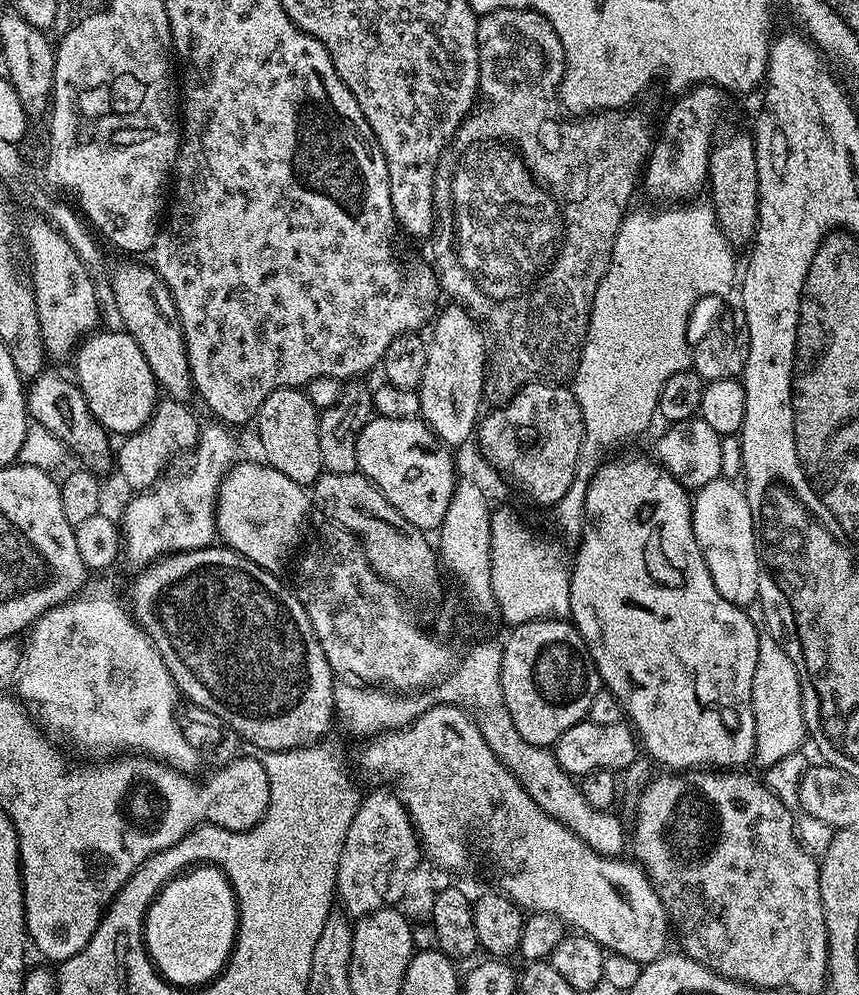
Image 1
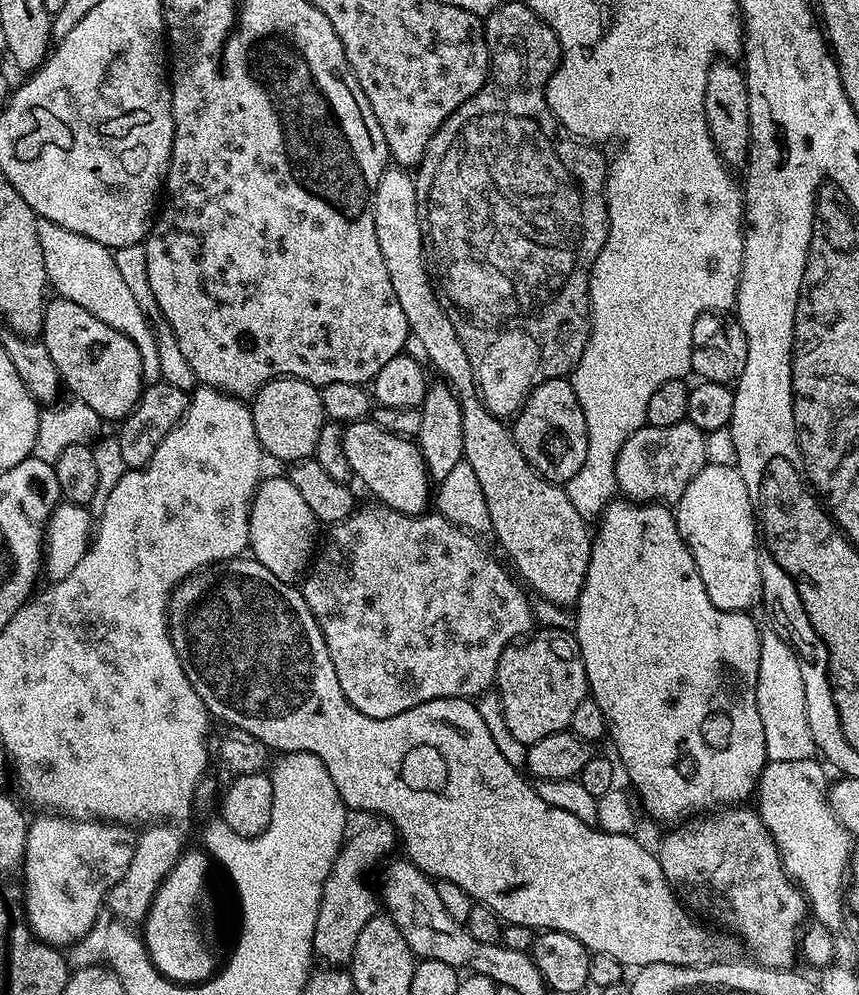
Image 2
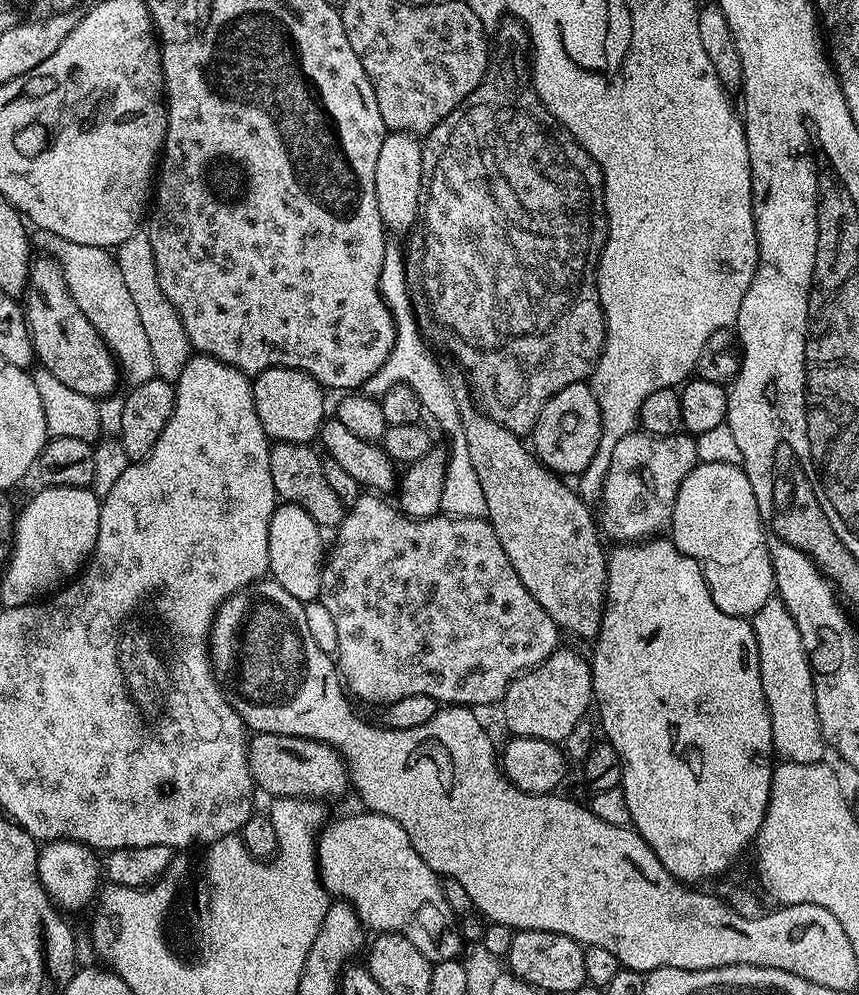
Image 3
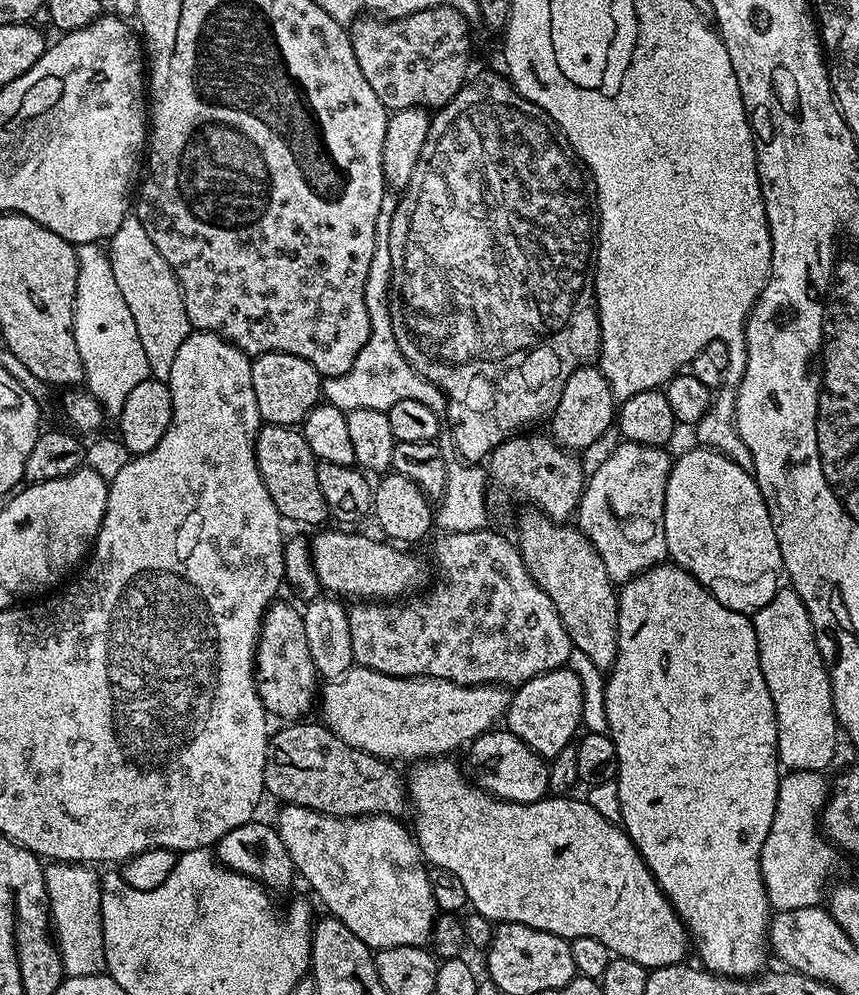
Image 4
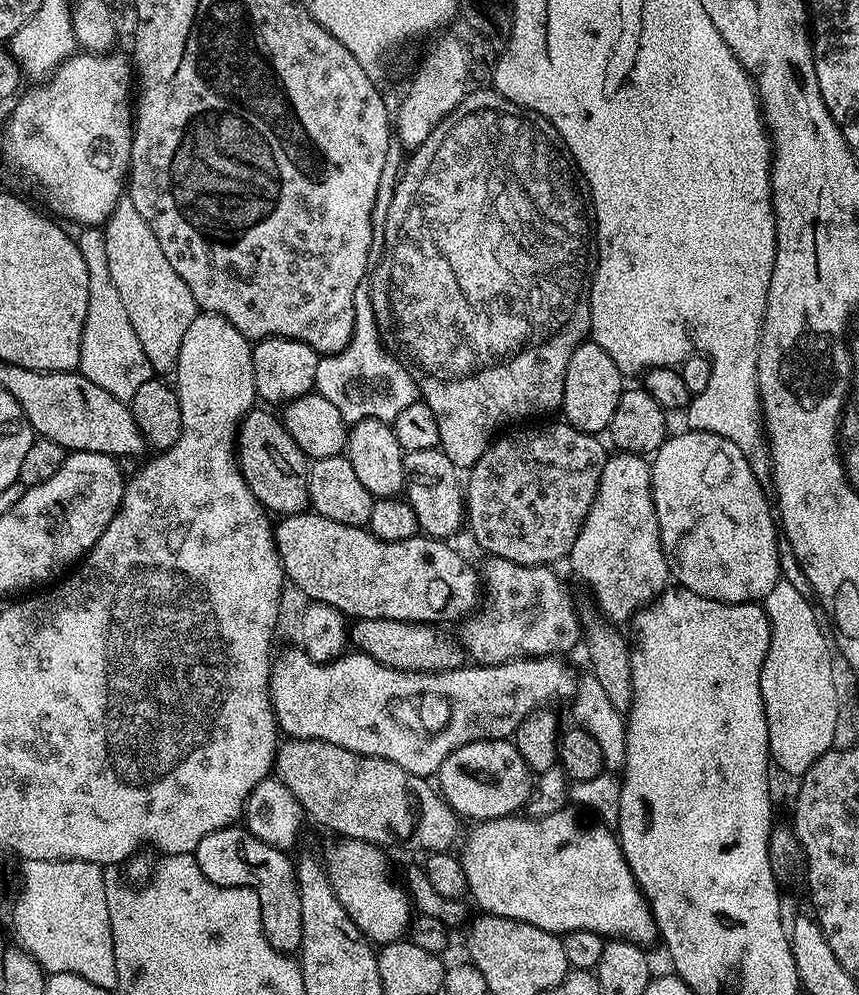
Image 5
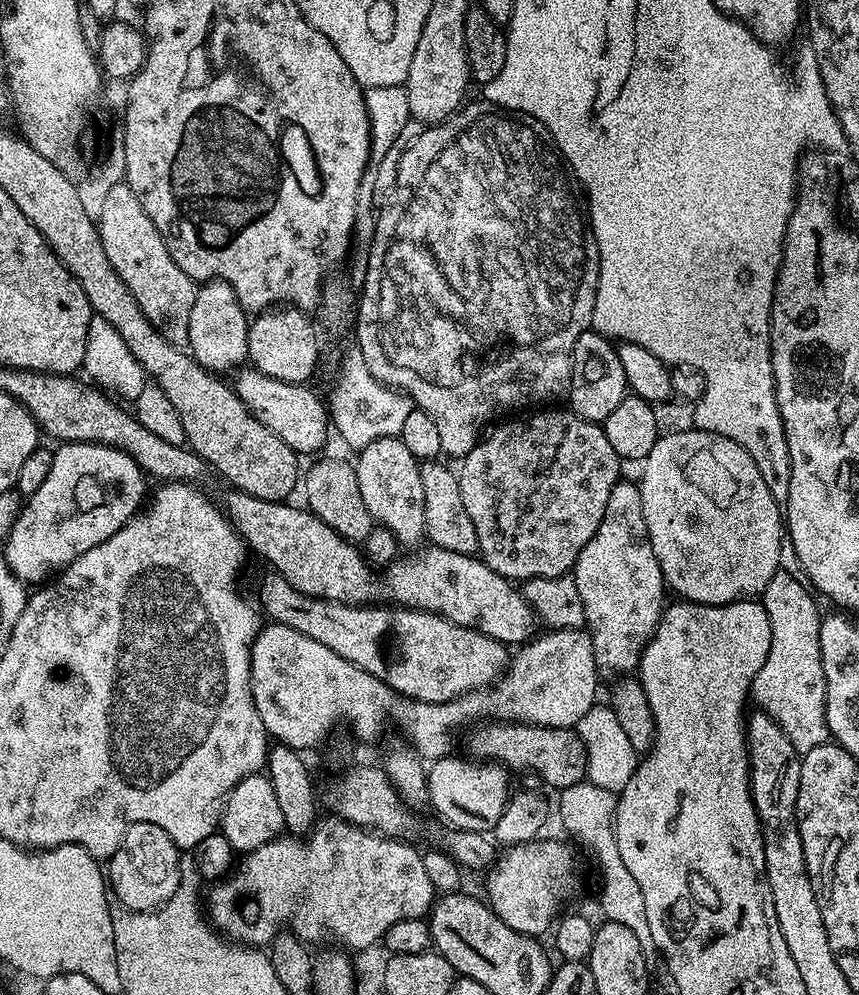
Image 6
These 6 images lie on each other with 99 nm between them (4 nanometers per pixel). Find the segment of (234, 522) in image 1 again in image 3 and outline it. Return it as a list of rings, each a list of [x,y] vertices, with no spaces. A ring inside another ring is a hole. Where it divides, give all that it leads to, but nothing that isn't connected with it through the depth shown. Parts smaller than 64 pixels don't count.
[[[281,503],[270,518],[270,530],[268,531],[268,570],[271,579],[276,580],[282,586],[282,590],[290,590],[294,598],[305,602],[315,601],[320,594],[320,570],[326,559],[326,540],[322,537],[322,529],[319,524],[302,510],[297,504]]]

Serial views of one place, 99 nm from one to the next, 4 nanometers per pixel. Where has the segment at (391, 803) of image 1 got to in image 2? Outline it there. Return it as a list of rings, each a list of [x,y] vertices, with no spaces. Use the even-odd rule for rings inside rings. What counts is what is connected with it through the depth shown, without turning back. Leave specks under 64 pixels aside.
[[[380,818],[375,822],[377,824],[368,824],[356,833],[353,831],[345,839],[340,845],[340,853],[336,856],[330,874],[324,879],[322,902],[318,906],[318,918],[314,926],[312,951],[315,959],[325,965],[347,965],[354,954],[358,934],[362,934],[362,926],[366,926],[366,922],[370,922],[370,918],[377,915],[378,896],[375,891],[372,893],[372,888],[368,885],[368,871],[375,864],[383,865],[392,856],[392,847],[397,847],[398,837],[395,828],[387,820]]]

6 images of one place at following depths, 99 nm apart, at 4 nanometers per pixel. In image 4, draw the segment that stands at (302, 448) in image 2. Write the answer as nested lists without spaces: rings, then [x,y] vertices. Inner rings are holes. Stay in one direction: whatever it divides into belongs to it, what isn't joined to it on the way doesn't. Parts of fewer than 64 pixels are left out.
[[[267,352],[252,360],[254,402],[258,402],[258,414],[264,424],[278,426],[303,425],[310,410],[322,400],[322,377],[306,358],[285,352]]]

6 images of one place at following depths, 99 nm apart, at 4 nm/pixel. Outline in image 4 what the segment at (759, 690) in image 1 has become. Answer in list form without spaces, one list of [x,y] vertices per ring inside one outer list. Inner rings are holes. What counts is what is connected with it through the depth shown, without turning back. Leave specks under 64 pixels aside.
[[[780,586],[770,602],[762,606],[761,609],[755,611],[751,617],[752,625],[756,631],[758,638],[758,654],[760,655],[760,669],[762,670],[762,678],[766,678],[766,690],[770,690],[770,698],[774,702],[774,714],[776,715],[776,755],[783,767],[788,772],[796,771],[816,771],[823,773],[826,768],[832,764],[832,759],[836,756],[836,732],[838,736],[838,725],[836,722],[836,711],[834,710],[834,702],[832,701],[832,679],[828,676],[828,666],[824,663],[822,654],[816,645],[816,635],[814,634],[814,626],[810,622],[810,614],[806,610],[806,606],[802,602],[802,598],[790,586]]]

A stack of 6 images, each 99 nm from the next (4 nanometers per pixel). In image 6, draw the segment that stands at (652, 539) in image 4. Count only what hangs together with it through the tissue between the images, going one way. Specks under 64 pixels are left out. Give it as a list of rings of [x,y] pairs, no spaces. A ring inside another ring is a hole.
[[[628,478],[621,479],[614,490],[610,490],[610,502],[606,502],[606,514],[602,514],[602,526],[598,526],[594,538],[582,546],[570,575],[578,586],[578,595],[586,610],[584,622],[592,638],[597,669],[601,673],[609,672],[612,678],[635,673],[640,666],[640,655],[652,639],[660,616],[664,613],[666,583],[658,559],[655,558],[654,546],[650,546],[646,518],[642,518],[642,494],[633,481],[631,484]]]

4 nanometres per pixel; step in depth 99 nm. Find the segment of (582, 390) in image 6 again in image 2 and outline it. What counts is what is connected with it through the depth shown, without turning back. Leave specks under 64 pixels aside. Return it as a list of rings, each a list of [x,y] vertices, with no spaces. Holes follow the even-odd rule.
[[[567,379],[542,382],[542,386],[525,396],[524,405],[511,421],[510,431],[526,462],[553,484],[567,485],[568,480],[582,470],[582,462],[586,462],[586,418]]]

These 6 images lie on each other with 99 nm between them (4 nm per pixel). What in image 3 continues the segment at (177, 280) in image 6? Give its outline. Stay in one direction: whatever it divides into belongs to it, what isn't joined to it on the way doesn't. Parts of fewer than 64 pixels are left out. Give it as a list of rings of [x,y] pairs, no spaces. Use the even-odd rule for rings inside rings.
[[[138,230],[126,242],[115,249],[114,255],[118,262],[118,270],[122,270],[122,278],[126,281],[126,290],[130,290],[130,299],[138,309],[138,318],[146,330],[146,339],[154,358],[154,370],[161,380],[175,381],[182,374],[182,366],[186,366],[188,357],[193,355],[192,344],[186,338],[186,326],[182,326],[182,318],[166,294],[162,294],[162,286],[158,286],[158,274],[154,266],[154,250],[150,250],[148,233]]]

